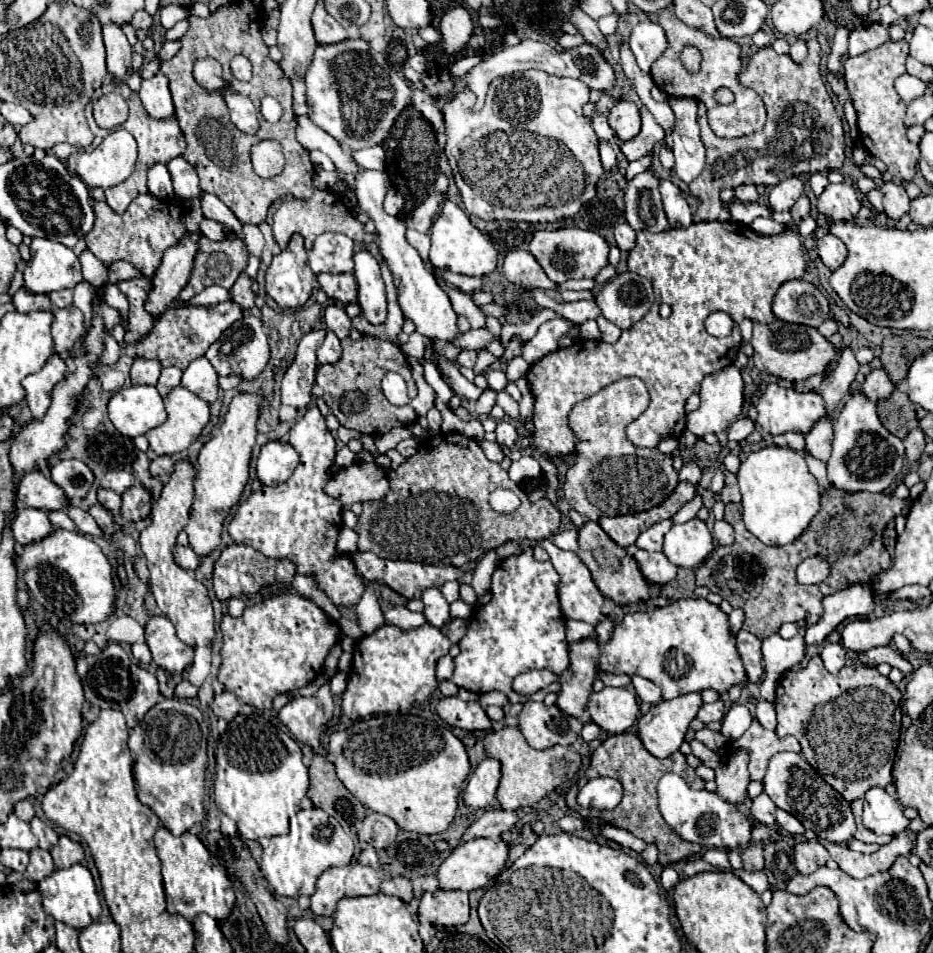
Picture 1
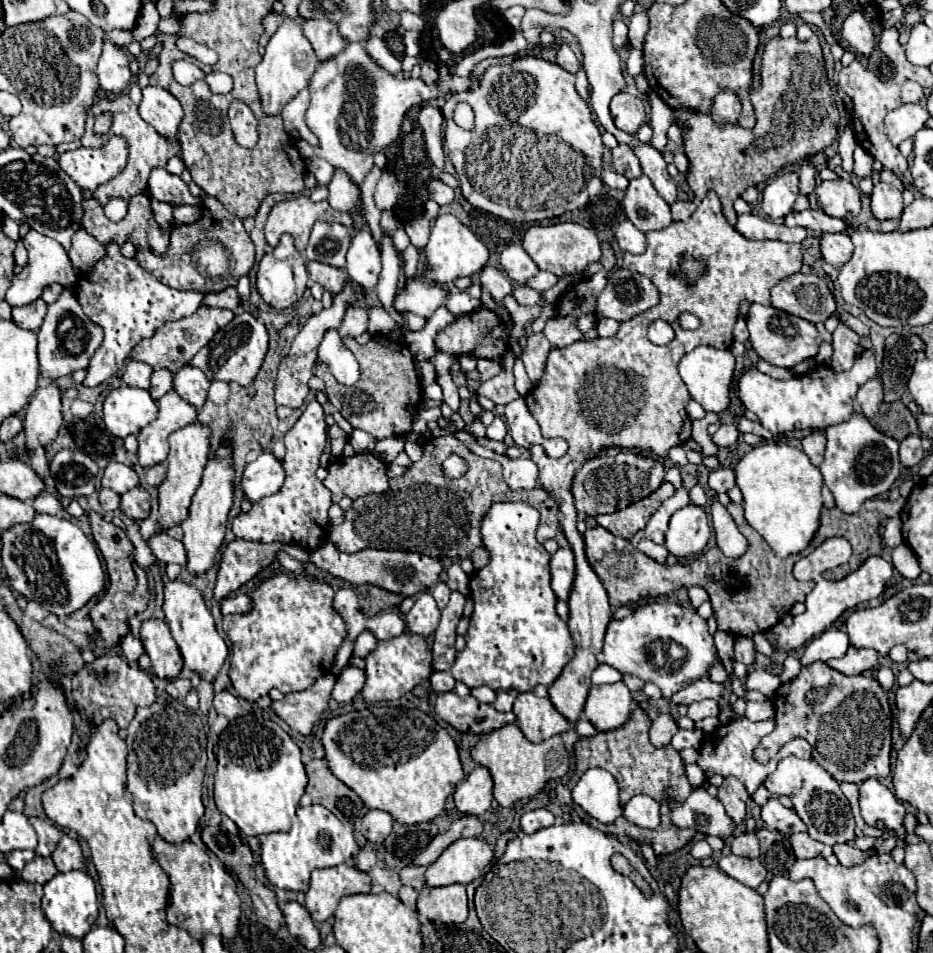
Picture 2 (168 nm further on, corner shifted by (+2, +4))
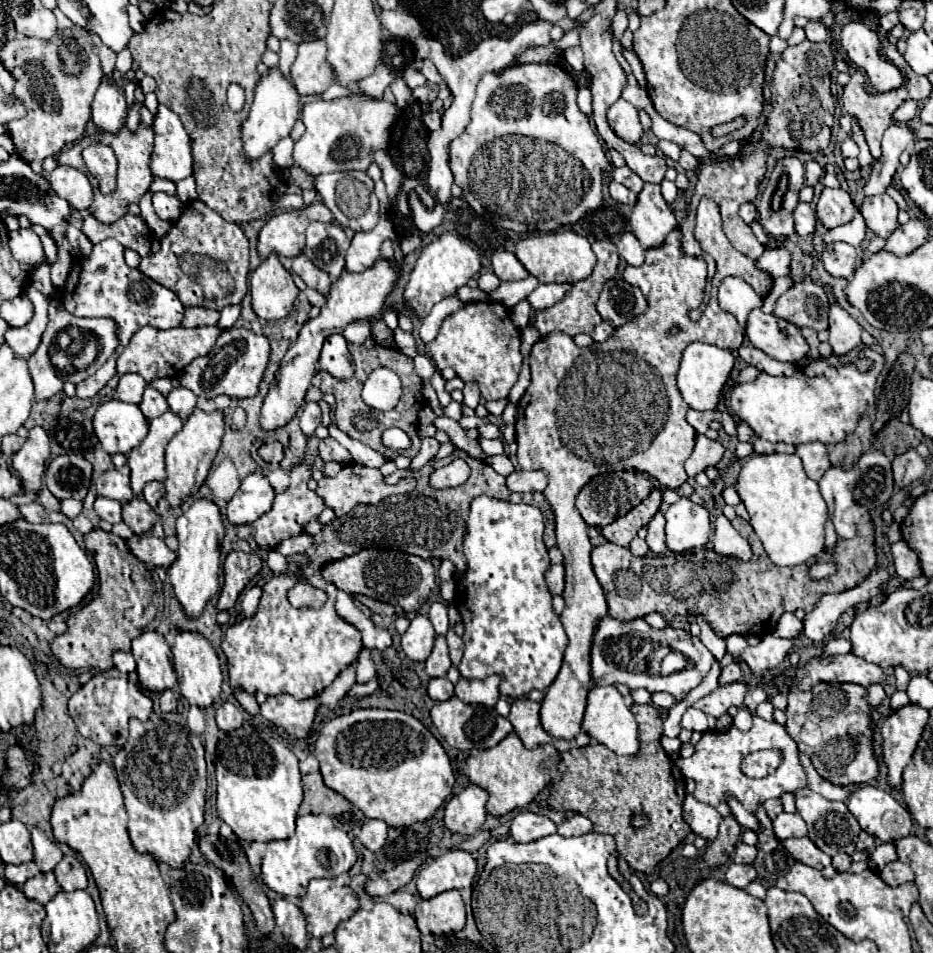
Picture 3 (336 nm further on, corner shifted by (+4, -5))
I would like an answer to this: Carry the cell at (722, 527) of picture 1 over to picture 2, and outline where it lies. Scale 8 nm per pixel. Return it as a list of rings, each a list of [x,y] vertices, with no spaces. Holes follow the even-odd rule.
[[[715,500],[711,506],[711,518],[713,518],[713,530],[717,538],[717,546],[727,558],[739,558],[747,552],[747,538],[739,532],[733,518],[729,516],[727,508]]]

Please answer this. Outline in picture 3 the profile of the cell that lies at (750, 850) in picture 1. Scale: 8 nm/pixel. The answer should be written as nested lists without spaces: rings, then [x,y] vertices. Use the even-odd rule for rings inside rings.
[[[739,841],[737,847],[735,847],[735,853],[733,853],[733,861],[735,863],[747,863],[747,865],[751,865],[755,861],[755,855],[757,855],[757,847],[751,847],[751,845]]]

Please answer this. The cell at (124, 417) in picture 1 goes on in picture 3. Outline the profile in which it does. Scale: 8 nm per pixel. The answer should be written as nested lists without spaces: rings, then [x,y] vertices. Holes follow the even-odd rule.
[[[111,399],[99,405],[93,417],[93,431],[109,455],[129,453],[149,431],[149,421],[133,403]]]

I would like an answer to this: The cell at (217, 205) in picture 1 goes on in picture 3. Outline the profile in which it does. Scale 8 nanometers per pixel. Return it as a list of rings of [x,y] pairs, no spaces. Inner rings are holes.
[[[153,193],[153,207],[155,213],[169,223],[175,223],[183,211],[183,203],[179,201],[179,197],[167,193]]]

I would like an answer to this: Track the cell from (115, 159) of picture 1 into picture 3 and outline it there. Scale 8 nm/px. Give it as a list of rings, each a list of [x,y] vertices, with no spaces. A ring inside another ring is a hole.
[[[57,165],[49,173],[49,183],[57,195],[69,201],[69,205],[77,211],[87,209],[93,203],[93,187],[87,175],[69,165]]]

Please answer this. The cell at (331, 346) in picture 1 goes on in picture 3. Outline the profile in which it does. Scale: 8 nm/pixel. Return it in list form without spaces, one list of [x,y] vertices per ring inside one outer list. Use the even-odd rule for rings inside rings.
[[[331,335],[329,339],[325,339],[319,367],[337,381],[349,381],[355,375],[353,357],[347,351],[347,341],[343,335]]]

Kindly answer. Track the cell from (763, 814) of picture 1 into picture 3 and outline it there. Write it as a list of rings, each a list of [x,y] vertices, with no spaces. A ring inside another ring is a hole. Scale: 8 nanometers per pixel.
[[[779,813],[775,819],[773,819],[773,831],[777,835],[777,839],[789,839],[789,837],[803,837],[807,835],[807,827],[805,827],[805,821],[795,813],[795,815],[789,815],[789,813]]]

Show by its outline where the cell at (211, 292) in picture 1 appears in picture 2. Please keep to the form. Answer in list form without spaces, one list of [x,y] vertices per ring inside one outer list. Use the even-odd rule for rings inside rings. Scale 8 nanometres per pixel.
[[[109,242],[105,248],[107,254],[87,274],[81,274],[75,286],[75,296],[83,306],[83,312],[105,332],[105,340],[101,348],[91,358],[83,386],[99,386],[107,378],[111,378],[127,362],[131,348],[139,340],[151,338],[155,330],[163,326],[163,322],[179,320],[185,318],[187,314],[193,314],[203,300],[201,292],[175,290],[159,282],[151,272],[143,270],[135,260],[125,258],[117,242]]]

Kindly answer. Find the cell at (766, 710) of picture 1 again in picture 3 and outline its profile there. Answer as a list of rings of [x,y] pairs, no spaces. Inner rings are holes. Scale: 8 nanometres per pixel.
[[[737,711],[737,715],[733,717],[733,725],[739,729],[739,731],[749,731],[753,727],[753,717],[749,711]]]

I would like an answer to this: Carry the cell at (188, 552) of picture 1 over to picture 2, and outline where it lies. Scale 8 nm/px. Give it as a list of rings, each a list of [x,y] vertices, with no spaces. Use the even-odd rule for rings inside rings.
[[[165,532],[153,534],[147,544],[149,544],[151,552],[155,554],[155,558],[157,558],[159,562],[165,562],[165,564],[175,562],[175,564],[181,564],[181,566],[187,562],[185,546],[183,546],[179,540],[175,540],[175,538],[171,538],[169,534],[165,534]]]

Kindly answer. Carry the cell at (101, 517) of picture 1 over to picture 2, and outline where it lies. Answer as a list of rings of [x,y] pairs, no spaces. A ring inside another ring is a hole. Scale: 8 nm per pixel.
[[[89,512],[89,524],[91,524],[91,534],[97,542],[97,548],[101,550],[101,556],[105,560],[107,566],[107,574],[109,574],[109,588],[103,594],[103,598],[89,610],[89,618],[93,622],[93,626],[97,628],[97,634],[93,636],[93,644],[99,648],[115,648],[117,642],[129,634],[129,618],[133,618],[135,614],[139,614],[141,610],[145,610],[147,600],[137,600],[135,594],[139,590],[139,578],[135,568],[135,558],[133,558],[133,544],[127,538],[125,530],[117,528],[113,522],[103,520],[99,514]]]

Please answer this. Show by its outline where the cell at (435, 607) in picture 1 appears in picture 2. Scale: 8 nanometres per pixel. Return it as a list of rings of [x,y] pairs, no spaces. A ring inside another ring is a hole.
[[[425,590],[415,600],[415,606],[405,616],[405,622],[407,622],[407,630],[411,634],[419,634],[423,638],[429,638],[435,632],[439,618],[441,618],[441,612],[439,612],[433,596]]]

